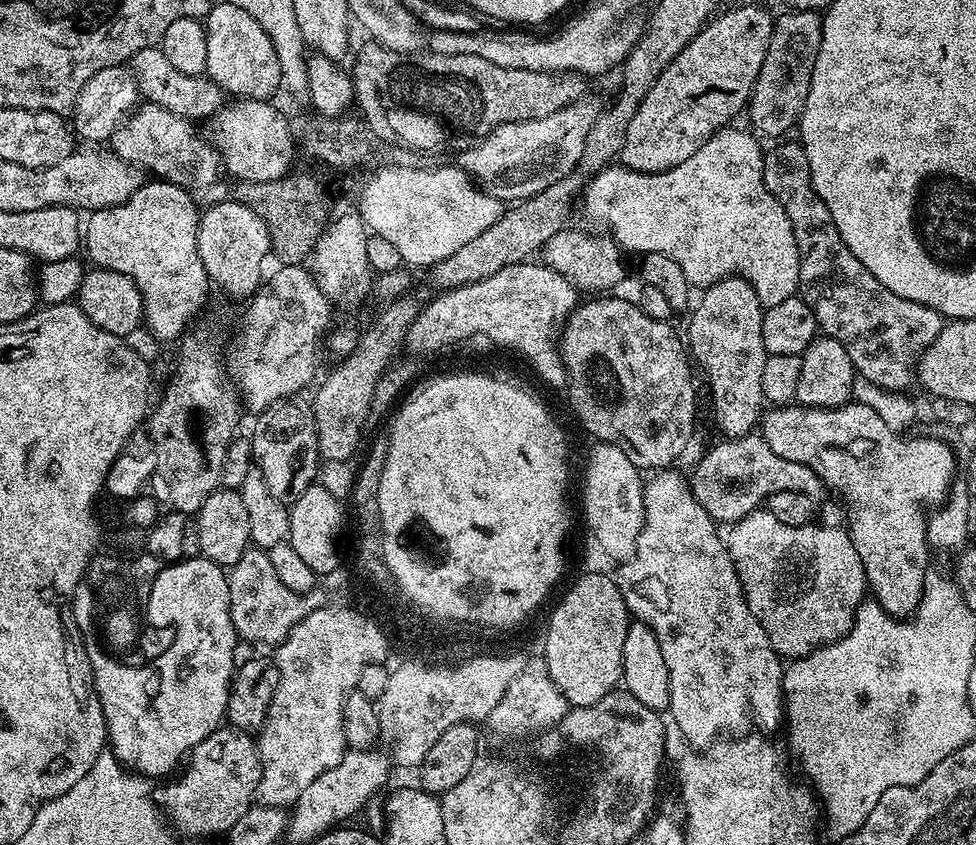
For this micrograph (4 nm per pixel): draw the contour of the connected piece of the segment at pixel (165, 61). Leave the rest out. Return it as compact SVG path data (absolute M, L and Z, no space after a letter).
M158 46L138 50L130 61L130 71L137 90L147 103L162 106L162 110L170 110L170 114L178 114L178 118L183 120L207 121L225 107L226 94L213 80L208 79L207 75L182 74L182 70L177 70Z

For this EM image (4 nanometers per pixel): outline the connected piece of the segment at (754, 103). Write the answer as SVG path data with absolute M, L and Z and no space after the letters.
M784 10L781 13L780 17L777 15L773 19L773 33L770 34L766 58L746 107L746 117L761 137L784 138L791 128L793 131L799 125L806 98L810 94L814 62L818 62L818 46L822 46L824 21L820 12Z

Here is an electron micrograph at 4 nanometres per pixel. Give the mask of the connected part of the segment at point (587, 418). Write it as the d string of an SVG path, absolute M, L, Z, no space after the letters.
M588 298L564 321L558 336L560 357L568 371L568 404L580 424L597 441L623 450L641 470L664 470L688 448L696 424L696 388L692 385L693 365L683 339L676 337L667 320L646 318L639 303L607 298Z

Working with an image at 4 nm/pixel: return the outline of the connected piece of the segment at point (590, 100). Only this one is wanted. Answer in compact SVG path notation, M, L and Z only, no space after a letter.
M588 94L544 118L506 122L483 137L477 148L466 149L458 160L459 167L494 199L501 202L525 200L576 170L586 147L586 136L601 111L602 104Z

